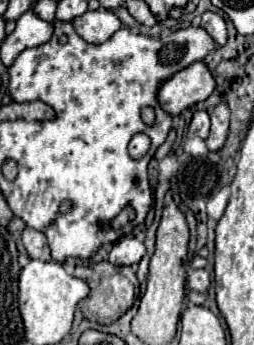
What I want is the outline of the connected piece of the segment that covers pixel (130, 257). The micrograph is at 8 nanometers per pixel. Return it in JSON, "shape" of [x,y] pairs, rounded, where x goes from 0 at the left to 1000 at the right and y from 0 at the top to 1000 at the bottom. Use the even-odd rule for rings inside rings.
{"shape":[[[476,690],[461,707],[445,707],[445,725],[429,730],[429,759],[461,771],[524,771],[547,765],[547,754],[571,742],[571,713],[539,690]]]}

